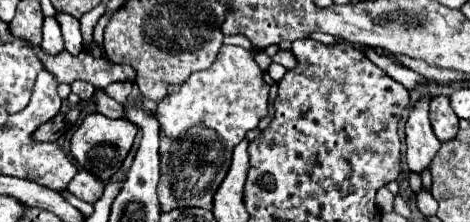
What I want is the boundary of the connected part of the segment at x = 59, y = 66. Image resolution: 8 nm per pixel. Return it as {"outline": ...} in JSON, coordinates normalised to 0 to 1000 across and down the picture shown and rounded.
{"outline":[[[68,207],[68,225],[81,243],[98,315],[119,351],[123,378],[140,369],[153,378],[162,360],[179,360],[200,378],[204,396],[226,396],[238,369],[285,369],[289,315],[272,288],[238,288],[221,261],[196,261],[187,234],[170,234],[166,252],[145,243],[140,225],[106,252],[94,243],[85,207]]]}

